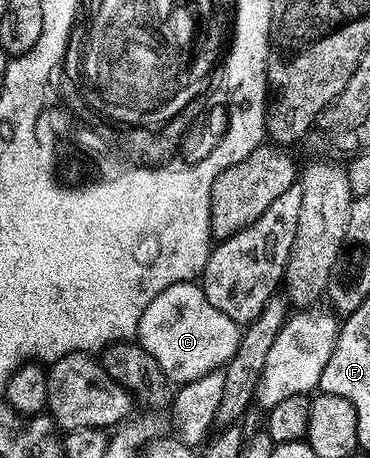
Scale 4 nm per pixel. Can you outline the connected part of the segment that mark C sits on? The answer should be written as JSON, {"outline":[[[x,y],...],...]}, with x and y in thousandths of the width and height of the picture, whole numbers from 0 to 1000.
{"outline":[[[516,616],[441,631],[441,640],[386,675],[365,740],[430,788],[430,806],[441,806],[459,838],[486,841],[605,803],[646,753],[651,727],[646,707],[624,701],[614,683],[592,683],[592,675],[559,657],[546,627]]]}

